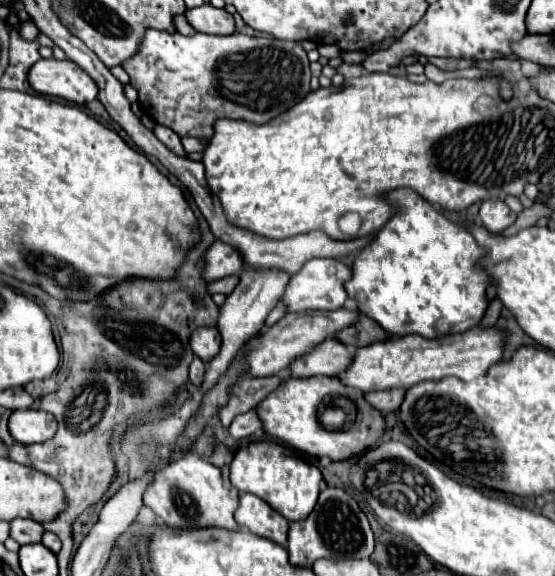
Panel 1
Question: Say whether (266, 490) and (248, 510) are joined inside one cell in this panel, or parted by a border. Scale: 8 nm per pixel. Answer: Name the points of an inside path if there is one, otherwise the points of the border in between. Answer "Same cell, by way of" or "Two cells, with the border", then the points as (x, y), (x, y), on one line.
Two cells, with the border (240, 493), (251, 493), (258, 496), (267, 504), (270, 504), (290, 523)

